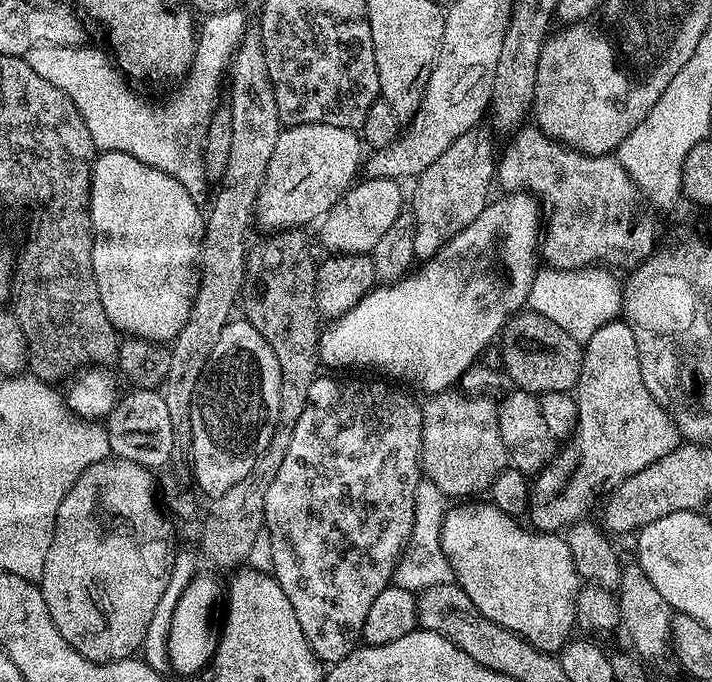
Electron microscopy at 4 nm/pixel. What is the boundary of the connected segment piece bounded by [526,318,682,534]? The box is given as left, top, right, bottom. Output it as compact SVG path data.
M617 318L606 326L602 326L602 330L594 330L592 337L583 345L584 361L581 364L581 376L574 389L576 398L576 431L574 433L574 441L576 440L576 465L572 468L572 456L568 452L564 452L558 458L553 458L535 473L534 479L530 484L530 499L528 502L527 519L532 519L532 524L537 533L540 534L556 534L561 530L567 530L574 524L581 523L585 519L584 516L596 504L596 499L607 497L620 485L626 478L630 478L634 474L638 474L638 470L646 470L646 466L650 466L650 462L658 462L658 458L666 458L666 454L670 454L674 449L680 447L682 437L677 424L672 419L671 413L664 408L654 398L654 394L650 394L650 390L646 388L646 382L642 380L642 366L638 358L638 342L634 340L634 330L630 330L630 326L623 319Z

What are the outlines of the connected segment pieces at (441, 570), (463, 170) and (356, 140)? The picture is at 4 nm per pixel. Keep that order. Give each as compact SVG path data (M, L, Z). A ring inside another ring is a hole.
M430 482L421 483L420 489L416 492L416 514L412 537L408 540L408 546L399 564L396 565L395 587L419 594L427 588L453 583L452 567L443 550L443 526L449 509L449 497L445 496L442 490L438 490L438 486Z
M477 126L454 140L442 156L415 181L416 193L410 196L410 214L416 225L416 260L429 260L454 234L473 227L485 215L490 203L492 180L498 176L497 133L491 127Z
M326 123L283 129L267 167L264 189L259 192L256 215L259 223L261 220L270 230L283 230L302 228L325 217L355 183L364 158L362 150L361 137L353 129Z

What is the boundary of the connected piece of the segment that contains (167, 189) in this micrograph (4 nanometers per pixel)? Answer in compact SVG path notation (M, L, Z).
M100 152L96 159L92 162L92 265L94 266L94 278L98 282L98 294L102 298L102 310L106 310L106 318L110 318L110 322L116 327L117 333L129 334L131 336L141 336L144 340L155 340L157 342L171 342L182 330L182 326L186 326L186 318L190 318L190 310L192 309L192 300L196 297L196 286L198 283L198 261L200 258L200 244L204 241L204 222L205 213L201 210L201 205L194 198L190 198L190 194L186 194L186 186L182 186L182 182L178 182L174 178L170 178L170 174L162 174L162 170L154 170L150 166L146 166L142 162L138 162L138 158L134 158L130 154L122 154L121 152Z

